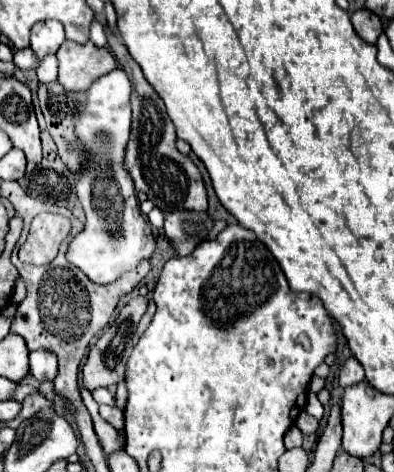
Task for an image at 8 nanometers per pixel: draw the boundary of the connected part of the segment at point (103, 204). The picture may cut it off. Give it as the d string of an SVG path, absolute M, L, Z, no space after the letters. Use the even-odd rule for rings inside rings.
M117 67L111 73L99 77L85 95L85 109L75 121L75 135L83 149L85 167L75 177L75 185L77 197L87 215L87 223L85 229L71 241L67 259L77 265L91 281L107 285L121 273L137 267L139 261L149 259L155 249L155 241L151 235L151 225L141 217L133 177L125 167L125 149L131 129L129 77ZM87 161L103 161L103 167L89 171Z

